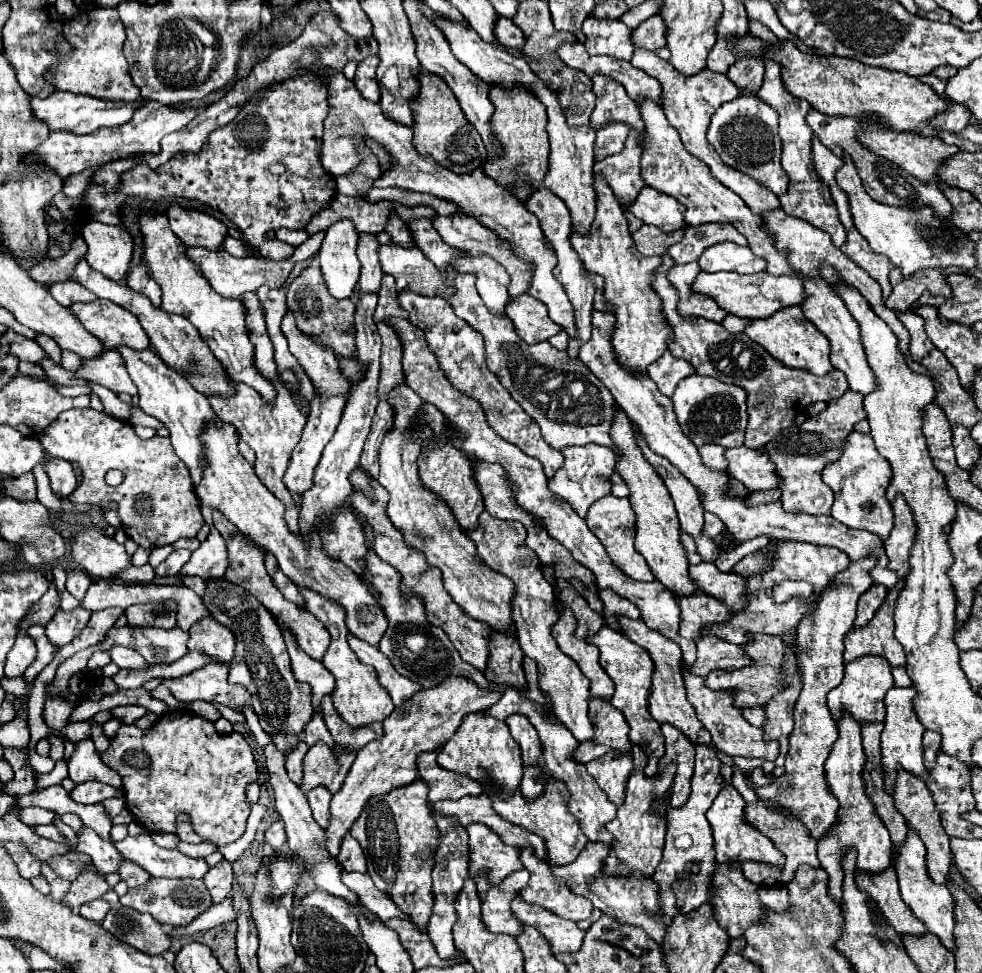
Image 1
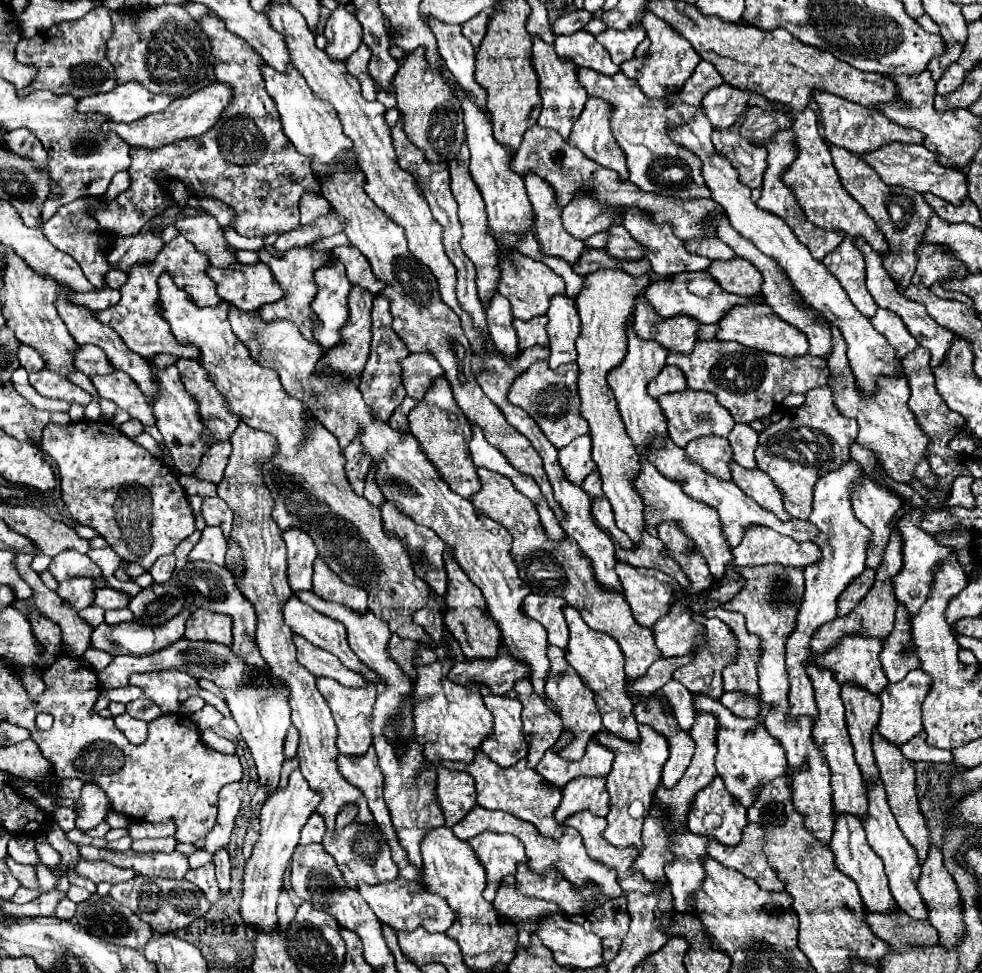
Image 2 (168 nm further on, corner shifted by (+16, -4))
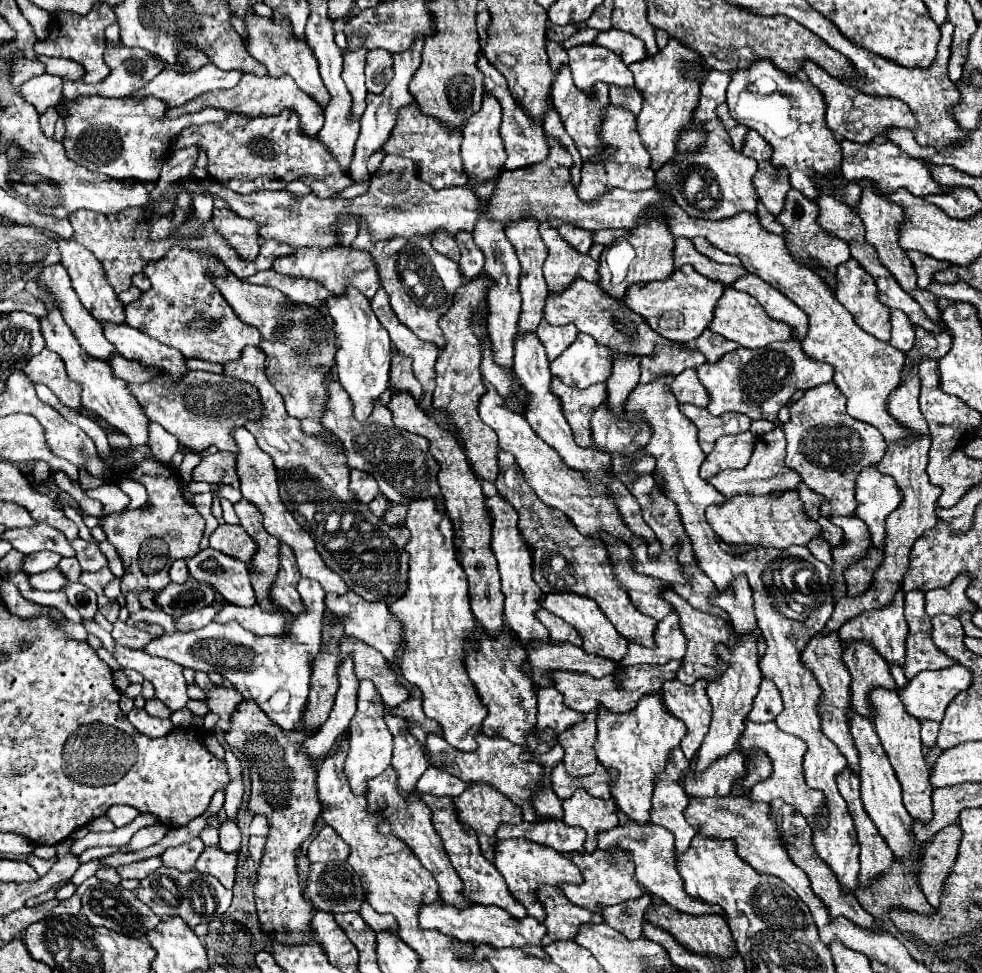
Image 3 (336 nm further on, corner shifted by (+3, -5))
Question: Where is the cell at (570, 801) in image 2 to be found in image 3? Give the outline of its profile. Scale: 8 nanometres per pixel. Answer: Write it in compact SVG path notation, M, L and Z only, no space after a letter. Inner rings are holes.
M585 788L563 800L563 822L567 826L581 826L587 832L585 850L591 854L597 848L597 832L619 824L615 800L601 800L591 796Z

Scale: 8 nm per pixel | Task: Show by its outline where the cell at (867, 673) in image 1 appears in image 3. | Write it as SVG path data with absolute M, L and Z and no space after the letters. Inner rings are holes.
M897 596L897 600L889 608L883 608L881 612L865 612L865 616L855 616L855 620L847 620L839 628L839 638L843 646L847 646L847 642L867 642L885 658L889 666L903 666L905 664L905 640L907 640L903 596Z

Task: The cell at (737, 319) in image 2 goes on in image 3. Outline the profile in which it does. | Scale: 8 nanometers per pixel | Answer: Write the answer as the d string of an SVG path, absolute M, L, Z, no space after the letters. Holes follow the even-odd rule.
M729 286L725 290L725 296L721 296L721 300L717 302L715 308L715 318L709 324L709 330L725 336L727 340L737 342L739 346L745 348L763 348L767 344L773 342L787 342L787 340L795 340L793 338L793 328L785 322L777 322L773 320L759 304L757 300L753 300L749 294L745 292L737 292L733 286Z

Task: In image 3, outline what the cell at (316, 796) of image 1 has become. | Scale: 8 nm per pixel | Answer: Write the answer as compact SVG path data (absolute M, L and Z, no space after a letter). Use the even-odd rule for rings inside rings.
M323 826L307 848L309 862L333 862L347 860L349 844L329 826Z

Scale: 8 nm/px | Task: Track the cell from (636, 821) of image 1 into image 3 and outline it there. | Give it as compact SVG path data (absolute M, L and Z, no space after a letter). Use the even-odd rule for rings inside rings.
M657 692L645 696L645 700L641 700L631 712L597 714L595 754L605 768L615 768L619 772L611 796L615 798L619 812L637 824L651 824L651 796L657 786L657 774L665 772L673 748L677 748L687 734L685 724L675 716L669 716L663 708L661 694Z

